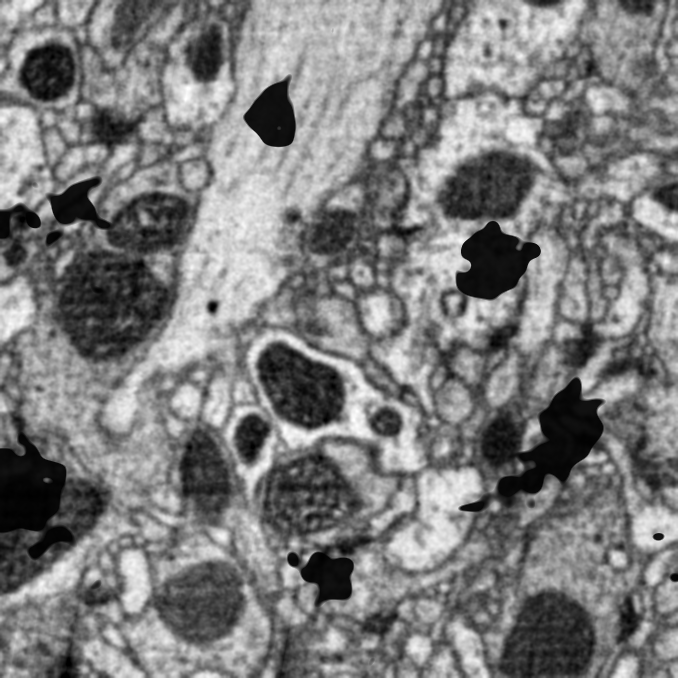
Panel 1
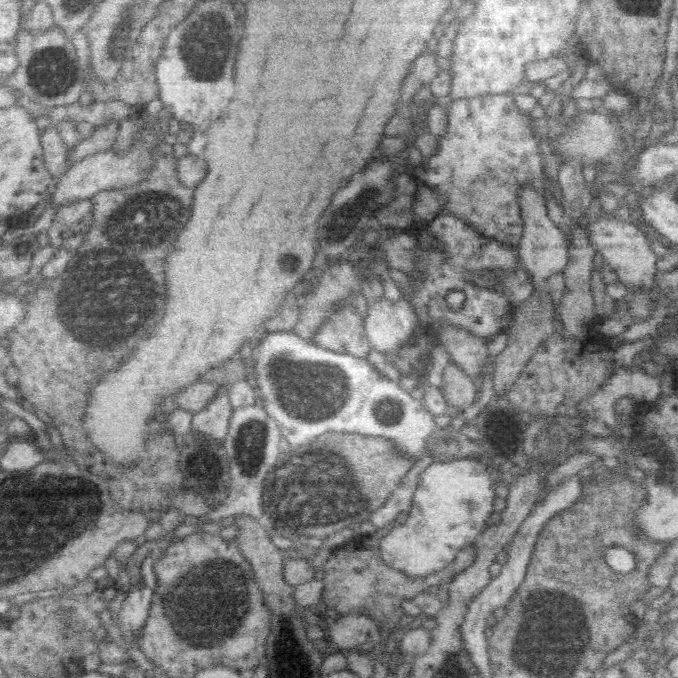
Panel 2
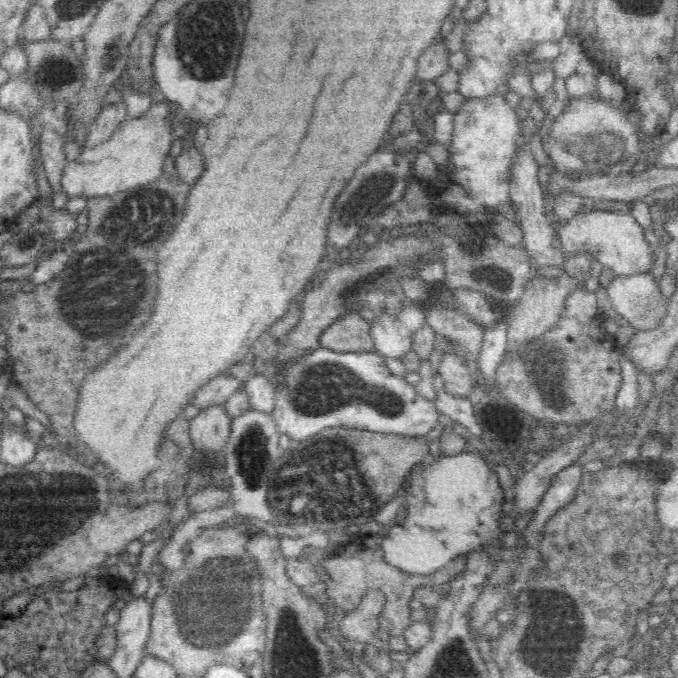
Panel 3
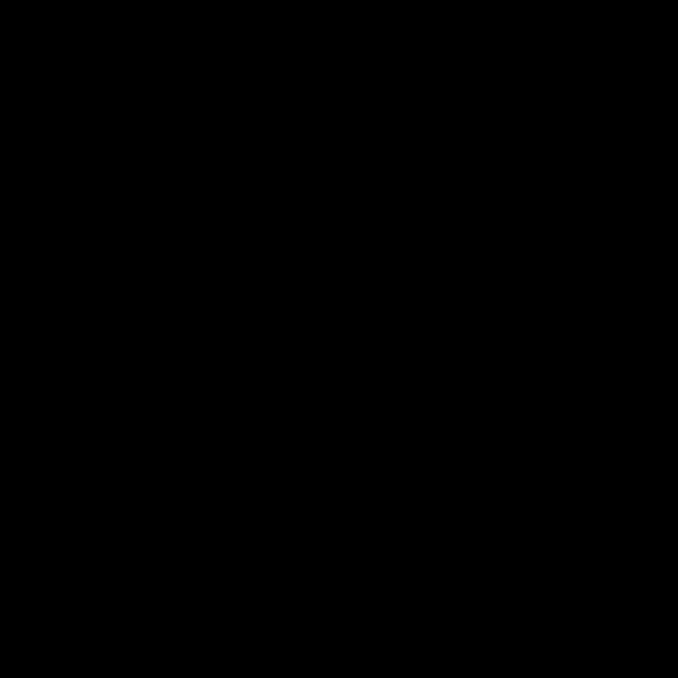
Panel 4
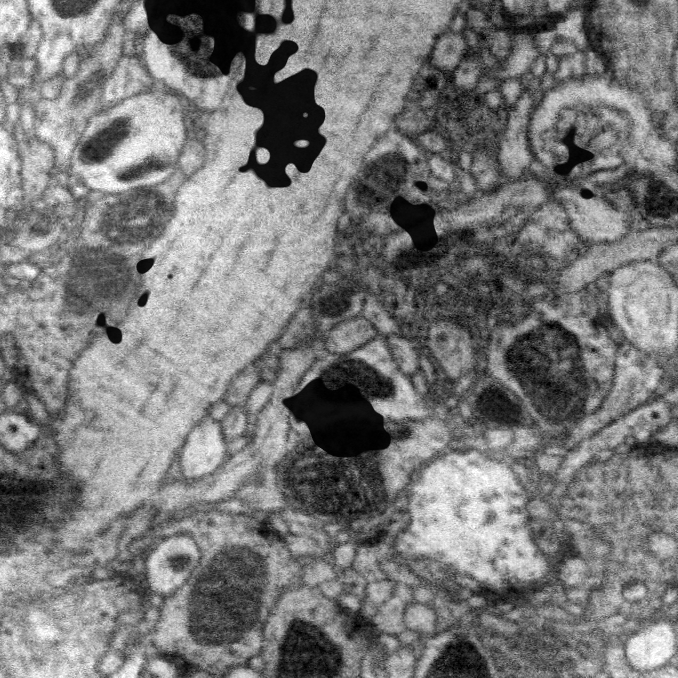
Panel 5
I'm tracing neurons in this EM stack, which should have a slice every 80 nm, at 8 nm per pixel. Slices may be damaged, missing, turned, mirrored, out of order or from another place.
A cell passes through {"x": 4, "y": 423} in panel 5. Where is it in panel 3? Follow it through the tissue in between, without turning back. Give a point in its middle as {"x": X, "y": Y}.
{"x": 16, "y": 449}

